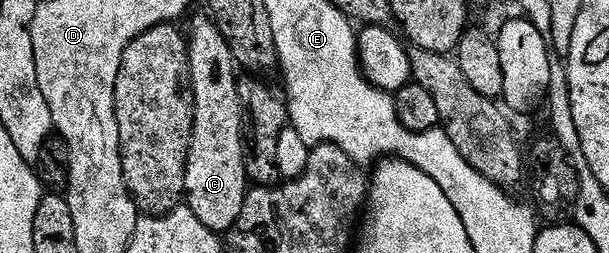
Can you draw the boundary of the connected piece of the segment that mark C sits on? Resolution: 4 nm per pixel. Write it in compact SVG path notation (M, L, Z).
M202 16L192 19L187 42L187 62L191 68L191 94L195 100L195 118L185 167L185 205L193 211L193 215L197 215L197 219L201 219L201 223L205 223L205 227L209 227L217 235L223 235L235 226L249 188L243 162L243 108L237 95L237 66L235 57L229 51L229 43L225 43L221 31L210 16Z

